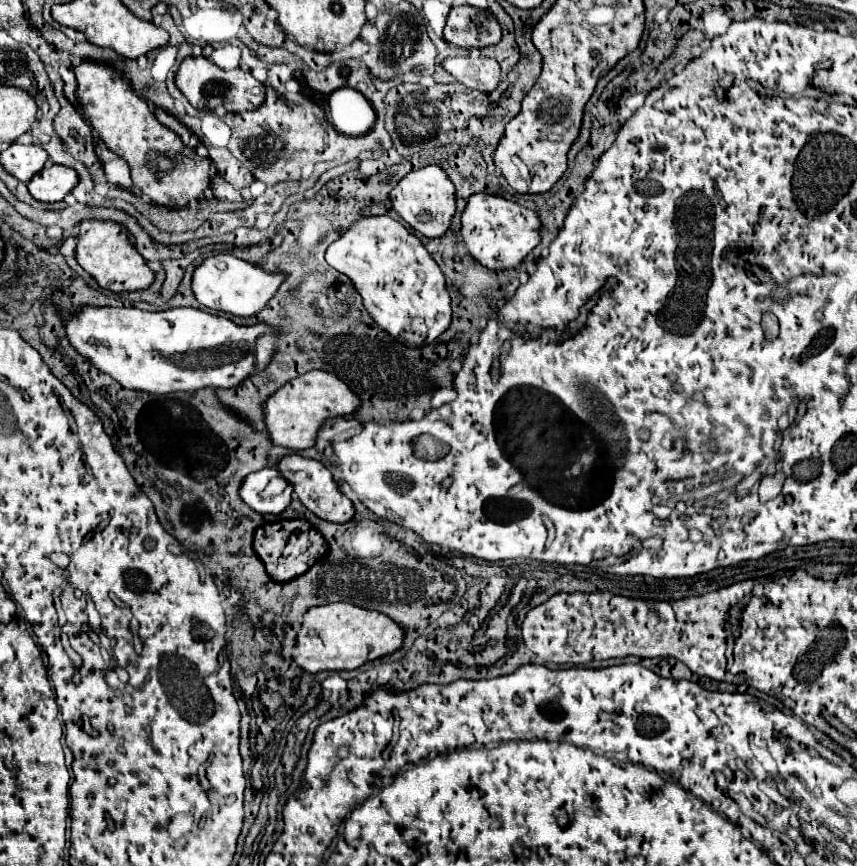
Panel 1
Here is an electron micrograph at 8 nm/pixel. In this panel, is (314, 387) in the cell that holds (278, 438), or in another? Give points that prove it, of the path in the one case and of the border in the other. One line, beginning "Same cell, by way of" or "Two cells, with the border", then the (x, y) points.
Same cell, by way of (294, 433)

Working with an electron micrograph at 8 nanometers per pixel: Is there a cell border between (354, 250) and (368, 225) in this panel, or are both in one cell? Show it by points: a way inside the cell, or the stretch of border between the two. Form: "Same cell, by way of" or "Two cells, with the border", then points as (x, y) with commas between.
Same cell, by way of (364, 238)

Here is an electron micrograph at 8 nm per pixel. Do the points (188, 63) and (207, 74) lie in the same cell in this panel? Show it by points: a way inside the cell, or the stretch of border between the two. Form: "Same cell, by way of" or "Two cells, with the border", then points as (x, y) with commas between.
Same cell, by way of (197, 70)

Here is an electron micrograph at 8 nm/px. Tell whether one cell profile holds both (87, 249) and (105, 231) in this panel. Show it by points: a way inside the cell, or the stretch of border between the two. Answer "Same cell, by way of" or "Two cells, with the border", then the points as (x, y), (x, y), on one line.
Same cell, by way of (95, 241)

